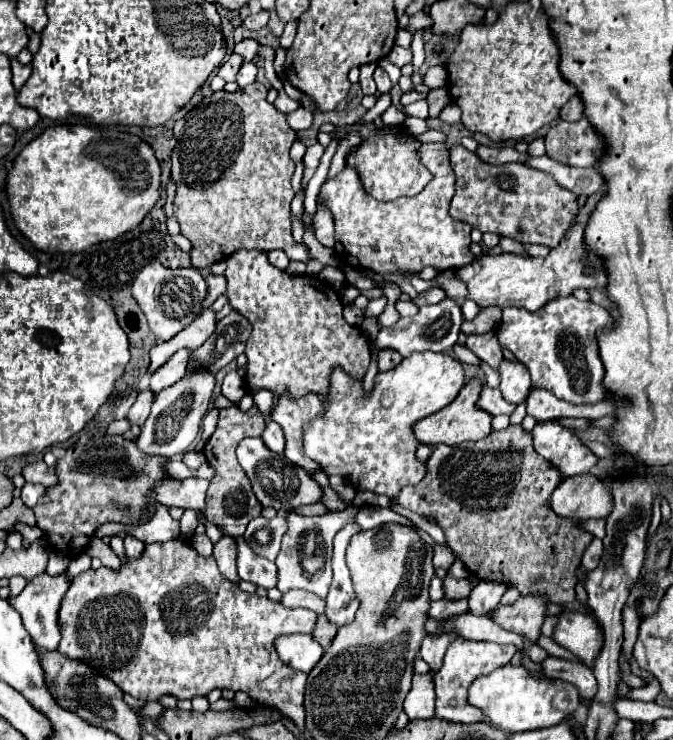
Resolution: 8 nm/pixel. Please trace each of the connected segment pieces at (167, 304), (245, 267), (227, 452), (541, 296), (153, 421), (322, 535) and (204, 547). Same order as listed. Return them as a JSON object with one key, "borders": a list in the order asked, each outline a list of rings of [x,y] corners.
{"borders":[[[[152,261],[134,277],[132,297],[148,317],[148,325],[156,335],[156,341],[164,343],[198,317],[198,313],[202,311],[202,303],[208,297],[208,285],[196,267],[170,269],[160,261]]],[[[240,249],[226,263],[228,301],[252,323],[244,351],[248,357],[246,383],[250,391],[264,387],[274,393],[288,391],[292,397],[302,397],[310,391],[324,397],[334,367],[342,367],[352,377],[366,373],[370,365],[368,337],[344,321],[344,305],[332,285],[314,275],[288,275],[274,267],[264,251]]],[[[232,405],[232,407],[220,409],[218,427],[216,427],[214,435],[208,439],[208,443],[204,445],[204,455],[206,455],[208,463],[210,463],[210,467],[214,467],[214,477],[212,477],[208,493],[206,493],[206,517],[224,535],[230,535],[230,537],[244,535],[246,525],[254,517],[258,517],[260,511],[262,511],[262,505],[258,503],[256,495],[252,493],[250,479],[242,471],[242,467],[240,467],[238,459],[236,459],[236,453],[234,453],[238,443],[244,437],[256,437],[262,431],[264,431],[264,419],[262,419],[262,413],[258,411],[256,405],[252,405],[248,411],[242,411],[240,407]]],[[[602,191],[588,197],[586,205],[578,211],[572,231],[568,231],[562,243],[554,247],[546,259],[516,255],[516,253],[502,253],[502,255],[482,255],[480,259],[474,259],[470,265],[460,267],[458,277],[470,289],[468,299],[476,301],[480,307],[498,305],[504,309],[506,305],[516,305],[528,311],[538,311],[540,307],[544,307],[544,303],[552,299],[560,299],[560,297],[570,297],[574,289],[580,289],[580,287],[586,287],[586,289],[604,287],[606,289],[608,285],[606,259],[602,259],[596,253],[590,253],[588,247],[584,245],[586,223],[600,197],[604,197]]],[[[190,357],[188,371],[184,373],[184,377],[156,395],[150,417],[144,423],[140,437],[136,439],[140,451],[146,451],[146,455],[160,455],[160,457],[182,455],[194,443],[200,431],[202,419],[208,411],[208,403],[214,395],[214,387],[216,387],[216,375],[212,375],[212,371],[208,371],[206,367],[192,369],[192,357]]],[[[348,505],[342,511],[332,511],[320,517],[304,517],[294,511],[288,511],[284,515],[288,523],[288,531],[284,533],[282,539],[282,549],[276,559],[278,567],[278,589],[282,593],[290,589],[306,589],[312,591],[320,597],[328,595],[328,587],[332,581],[332,569],[330,569],[330,559],[332,559],[332,539],[348,519],[356,517],[356,505]]],[[[194,535],[194,537],[192,537],[192,547],[194,547],[200,555],[210,557],[214,545],[212,545],[212,541],[210,541],[206,535]]]]}

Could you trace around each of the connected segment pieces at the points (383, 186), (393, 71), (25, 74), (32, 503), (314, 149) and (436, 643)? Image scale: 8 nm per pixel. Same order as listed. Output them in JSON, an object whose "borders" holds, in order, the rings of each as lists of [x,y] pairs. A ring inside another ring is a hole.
{"borders":[[[[394,129],[386,137],[372,137],[362,141],[358,151],[346,159],[348,165],[356,167],[360,173],[364,189],[380,201],[394,201],[396,197],[410,197],[420,193],[432,179],[432,173],[420,163],[416,157],[416,149],[420,145],[408,135],[404,129]]],[[[387,57],[380,59],[377,65],[382,67],[388,73],[388,76],[393,84],[397,84],[401,76],[401,69],[394,64],[391,64]]],[[[12,59],[12,73],[14,73],[14,87],[20,89],[26,83],[26,79],[30,77],[32,67],[30,65],[22,65],[18,59]]],[[[26,483],[26,485],[24,485],[24,489],[22,489],[20,499],[24,501],[24,505],[26,505],[26,507],[34,509],[34,507],[36,507],[36,503],[38,503],[38,501],[40,501],[44,495],[46,495],[46,487],[44,487],[44,485]]],[[[318,143],[306,149],[306,155],[304,155],[304,167],[306,167],[306,169],[304,169],[304,179],[302,179],[302,187],[304,187],[304,189],[306,189],[308,179],[310,179],[312,173],[316,171],[316,167],[318,167],[322,155],[324,155],[324,147],[318,145]]],[[[440,635],[440,637],[424,637],[422,647],[420,647],[420,657],[430,665],[432,673],[436,673],[440,669],[444,651],[450,647],[450,643],[456,639],[458,635]]]]}

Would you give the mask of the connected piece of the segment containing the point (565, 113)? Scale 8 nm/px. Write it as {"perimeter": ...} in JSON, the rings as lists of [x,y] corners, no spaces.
{"perimeter":[[[574,95],[562,109],[560,109],[560,119],[564,121],[578,121],[584,115],[584,105],[580,95]]]}

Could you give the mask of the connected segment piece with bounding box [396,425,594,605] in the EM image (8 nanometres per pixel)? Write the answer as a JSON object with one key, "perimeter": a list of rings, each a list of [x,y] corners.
{"perimeter":[[[508,425],[506,429],[502,431],[492,431],[488,437],[480,439],[480,441],[466,441],[466,443],[460,443],[460,445],[436,445],[434,447],[434,453],[430,455],[430,459],[426,461],[426,467],[428,467],[428,473],[426,477],[416,483],[416,485],[408,485],[400,491],[398,495],[398,503],[404,507],[404,509],[410,509],[418,515],[428,515],[428,517],[434,517],[438,521],[438,525],[442,527],[444,535],[446,535],[446,541],[450,545],[450,549],[462,559],[462,563],[466,565],[466,569],[470,573],[474,573],[478,579],[482,581],[500,581],[500,583],[516,583],[516,589],[522,593],[522,595],[528,595],[528,593],[544,593],[548,597],[550,603],[556,603],[556,605],[568,605],[576,599],[576,577],[574,577],[574,571],[576,567],[580,565],[580,559],[582,559],[582,553],[584,549],[590,545],[590,541],[594,539],[594,535],[590,531],[586,531],[580,521],[574,521],[574,519],[564,519],[560,515],[556,515],[550,507],[548,507],[548,499],[552,495],[552,491],[560,485],[562,481],[562,475],[560,471],[556,471],[556,467],[552,467],[550,463],[544,463],[544,459],[540,459],[540,455],[536,455],[534,447],[532,447],[532,433],[524,431],[522,425]]]}

